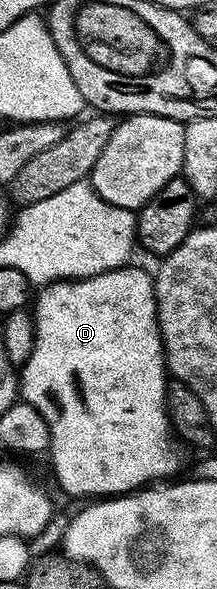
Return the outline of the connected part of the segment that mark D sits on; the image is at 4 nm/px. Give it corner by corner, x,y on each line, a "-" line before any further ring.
111,269
93,277
79,279
57,279
45,285
35,294
34,316
36,319
36,338
34,351
30,359
18,373
18,393
23,404
34,407
46,419
50,439
47,456
52,456
52,473
56,481
72,497
88,497
84,499
107,499
119,497
125,493
151,486
177,476
180,469
180,453
176,450
177,442
168,438
170,422
166,404
166,362
164,360
164,340
160,338
160,324
156,318
156,282
153,274
144,269

